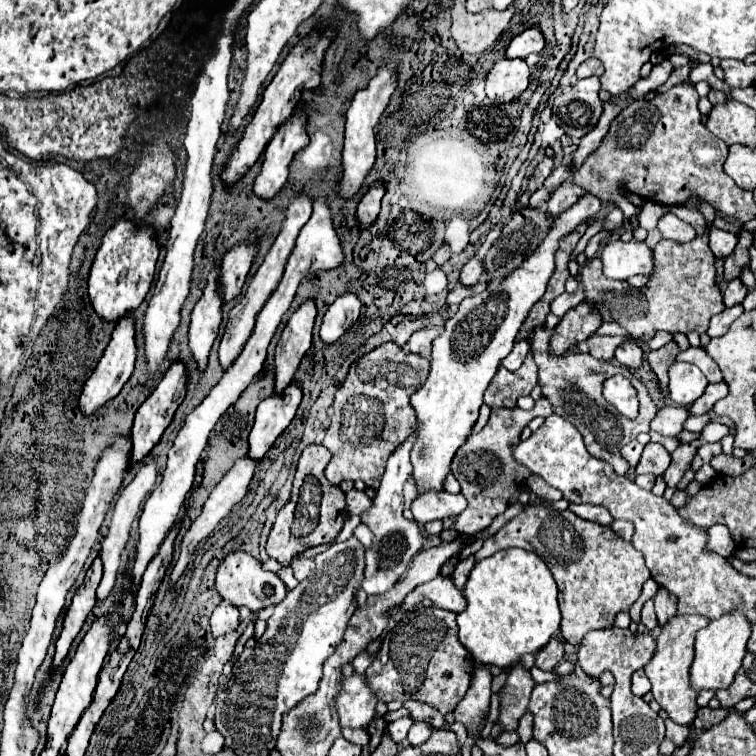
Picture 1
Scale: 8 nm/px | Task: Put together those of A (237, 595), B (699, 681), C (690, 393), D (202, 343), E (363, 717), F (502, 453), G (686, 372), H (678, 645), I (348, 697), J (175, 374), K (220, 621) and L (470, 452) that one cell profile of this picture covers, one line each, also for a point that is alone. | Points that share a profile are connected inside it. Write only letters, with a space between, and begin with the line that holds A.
A
B
C G
D
E I
F L
H
J
K

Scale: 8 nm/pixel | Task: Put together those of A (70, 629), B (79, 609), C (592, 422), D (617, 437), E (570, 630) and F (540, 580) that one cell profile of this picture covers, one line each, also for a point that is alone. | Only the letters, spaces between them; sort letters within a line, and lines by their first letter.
A B
C D
E
F

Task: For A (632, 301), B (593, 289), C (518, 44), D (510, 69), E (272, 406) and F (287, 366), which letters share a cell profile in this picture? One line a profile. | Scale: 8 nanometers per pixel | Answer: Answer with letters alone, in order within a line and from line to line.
A B
C
D
E
F

